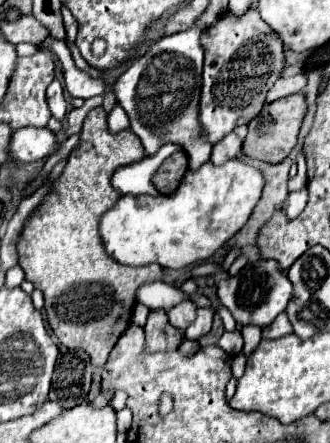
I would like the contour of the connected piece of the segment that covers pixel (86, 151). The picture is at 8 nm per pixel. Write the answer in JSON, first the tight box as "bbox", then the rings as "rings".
{"bbox":[18,106,162,366],"rings":[[[102,106],[94,108],[88,112],[84,118],[84,128],[80,132],[80,142],[76,148],[72,148],[70,158],[62,174],[52,182],[52,198],[44,198],[36,210],[28,216],[18,240],[18,256],[20,256],[20,266],[26,272],[26,280],[34,284],[34,288],[40,288],[44,294],[44,308],[48,314],[50,328],[58,336],[60,344],[66,348],[82,348],[90,354],[92,366],[104,366],[108,360],[110,350],[130,324],[132,308],[134,308],[134,294],[140,284],[160,280],[162,278],[162,268],[158,264],[148,264],[148,266],[124,266],[114,260],[102,250],[102,240],[98,234],[98,216],[102,216],[114,202],[118,200],[118,192],[110,186],[110,174],[118,166],[136,162],[138,158],[144,158],[142,144],[138,142],[136,134],[130,130],[122,130],[118,134],[112,134],[108,130],[106,122],[106,112]]]}

